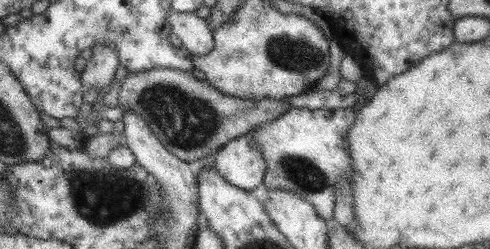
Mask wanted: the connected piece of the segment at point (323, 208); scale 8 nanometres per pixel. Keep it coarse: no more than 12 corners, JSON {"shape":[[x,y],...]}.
{"shape":[[299,109],[251,131],[267,189],[331,222],[353,182],[353,109]]}

